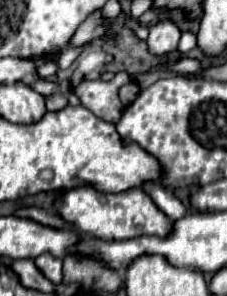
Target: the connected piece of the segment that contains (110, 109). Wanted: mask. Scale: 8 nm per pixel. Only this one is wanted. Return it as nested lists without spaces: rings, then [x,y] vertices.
[[[119,72],[115,74],[113,80],[103,82],[103,80],[83,80],[77,88],[77,96],[85,108],[89,108],[93,114],[103,118],[105,122],[117,124],[123,114],[123,104],[119,100],[119,88],[123,84],[131,82],[129,74]]]

